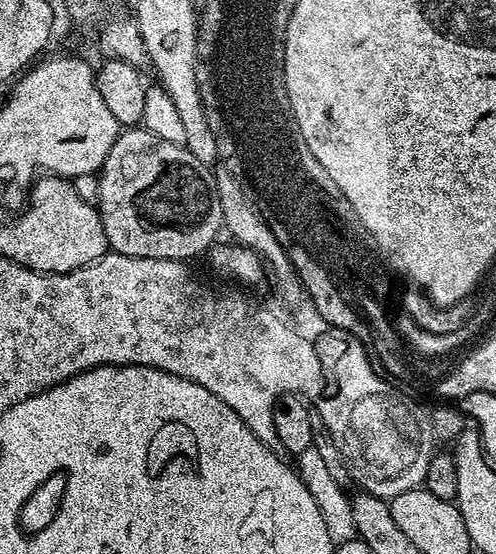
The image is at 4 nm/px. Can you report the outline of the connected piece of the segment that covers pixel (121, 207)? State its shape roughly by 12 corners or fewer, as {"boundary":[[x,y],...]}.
{"boundary":[[120,130],[97,210],[114,254],[191,261],[223,227],[208,168]]}

